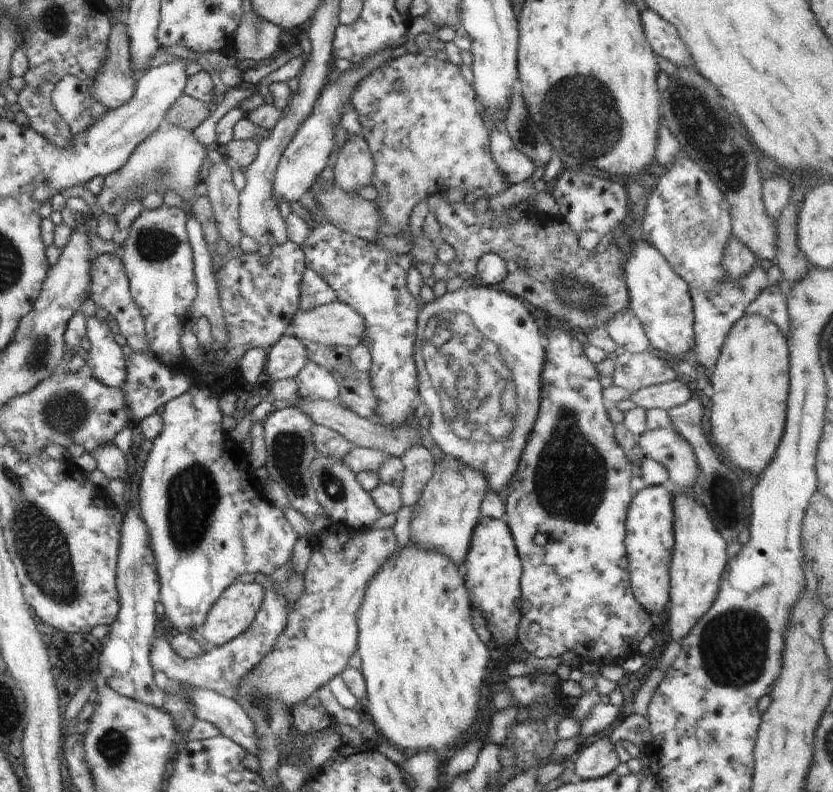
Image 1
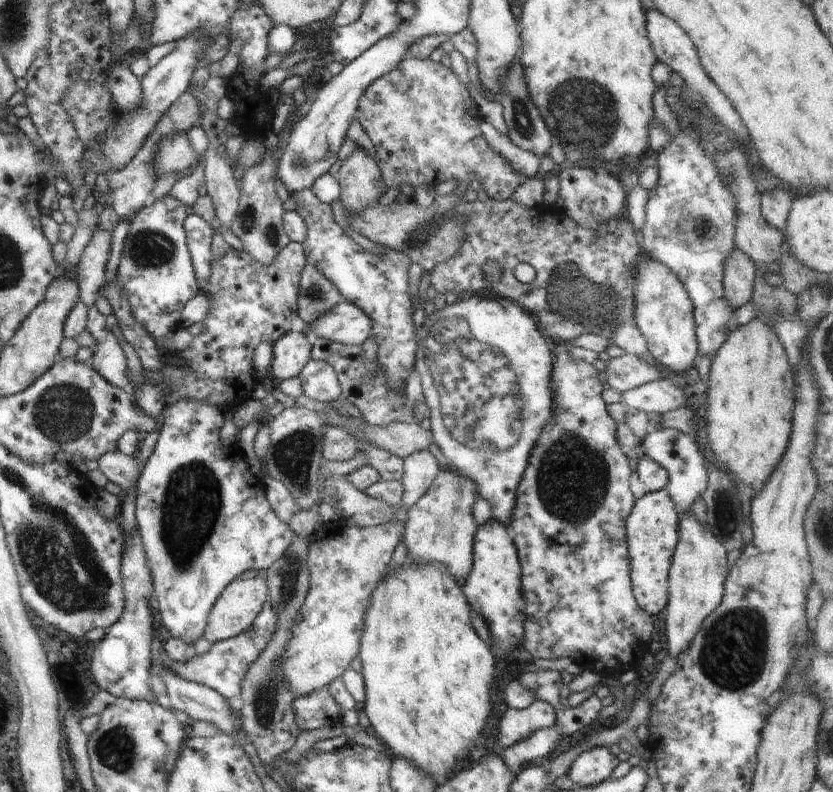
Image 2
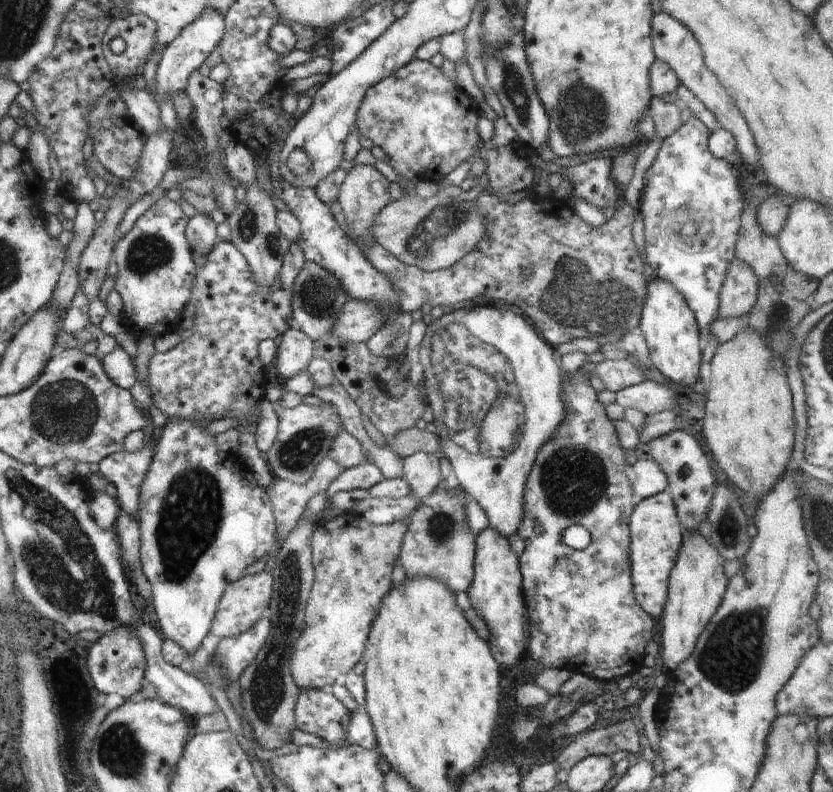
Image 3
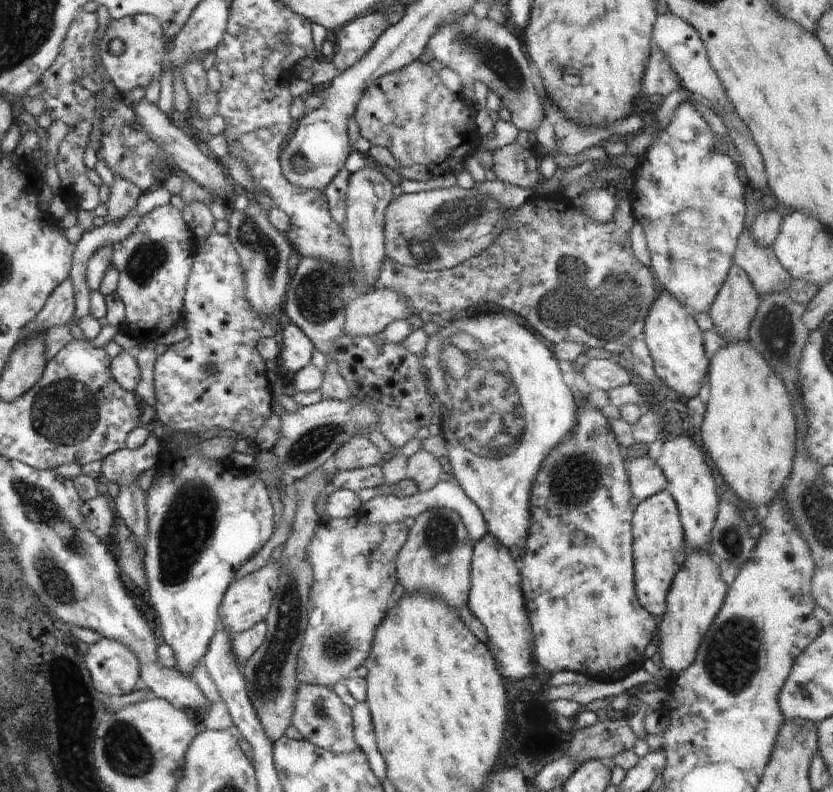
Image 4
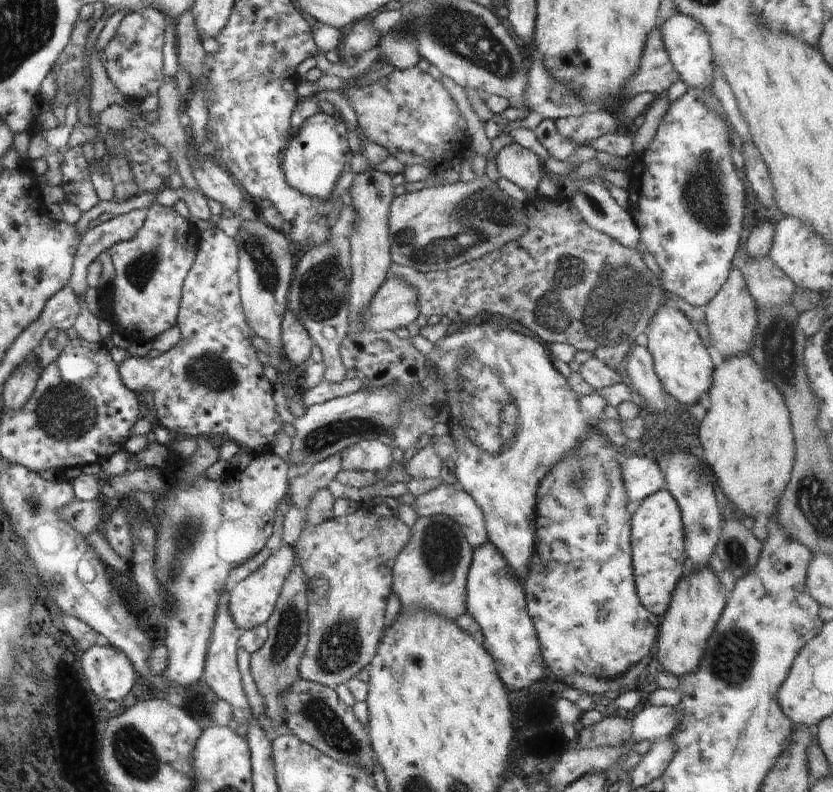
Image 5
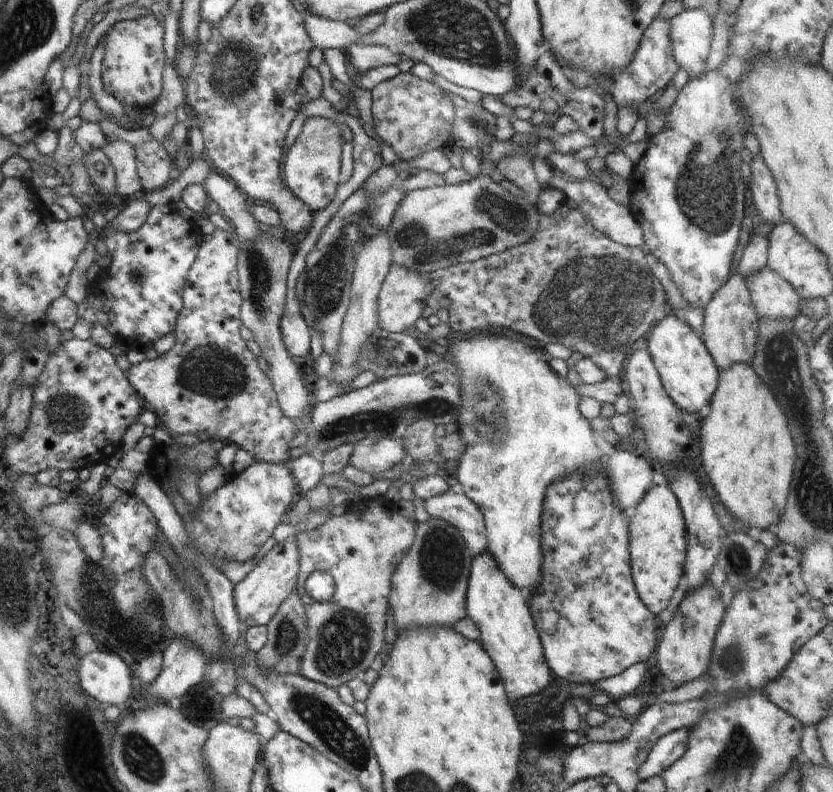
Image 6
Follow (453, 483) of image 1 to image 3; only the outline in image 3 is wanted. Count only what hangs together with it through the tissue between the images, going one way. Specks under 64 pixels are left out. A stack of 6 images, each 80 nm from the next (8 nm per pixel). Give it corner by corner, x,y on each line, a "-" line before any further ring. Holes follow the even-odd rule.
446,480
440,481
426,498
420,500
411,514
399,554
408,577
436,577
444,581
456,596
466,592
473,581
475,557
475,534
465,513
468,494
459,488
451,491

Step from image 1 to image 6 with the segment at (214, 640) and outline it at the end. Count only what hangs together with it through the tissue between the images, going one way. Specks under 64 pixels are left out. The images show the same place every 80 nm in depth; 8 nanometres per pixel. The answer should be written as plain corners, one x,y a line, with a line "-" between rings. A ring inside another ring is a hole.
296,537
277,542
255,568
239,583
234,585
233,597
237,615
244,628
258,625
266,626
280,604
297,588
300,553

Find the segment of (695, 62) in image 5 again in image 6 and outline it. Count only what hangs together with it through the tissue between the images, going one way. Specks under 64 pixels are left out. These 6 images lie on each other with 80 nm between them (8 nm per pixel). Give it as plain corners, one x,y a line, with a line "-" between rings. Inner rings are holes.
690,9
675,15
669,23
676,64
688,72
688,80
703,75
713,37
711,18
703,10

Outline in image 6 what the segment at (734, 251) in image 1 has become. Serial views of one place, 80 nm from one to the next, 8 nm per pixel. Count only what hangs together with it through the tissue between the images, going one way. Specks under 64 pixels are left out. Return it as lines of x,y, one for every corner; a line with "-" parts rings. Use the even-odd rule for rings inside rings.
732,270
729,279
716,291
712,300
704,307
703,341
716,366
727,369
736,363
751,364
758,340
759,317
751,301
745,278

